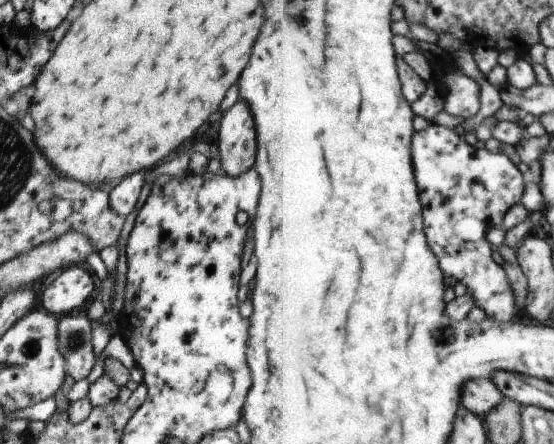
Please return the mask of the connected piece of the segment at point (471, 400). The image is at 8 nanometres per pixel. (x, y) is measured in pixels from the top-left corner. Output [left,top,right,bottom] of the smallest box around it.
[462,379,504,416]

